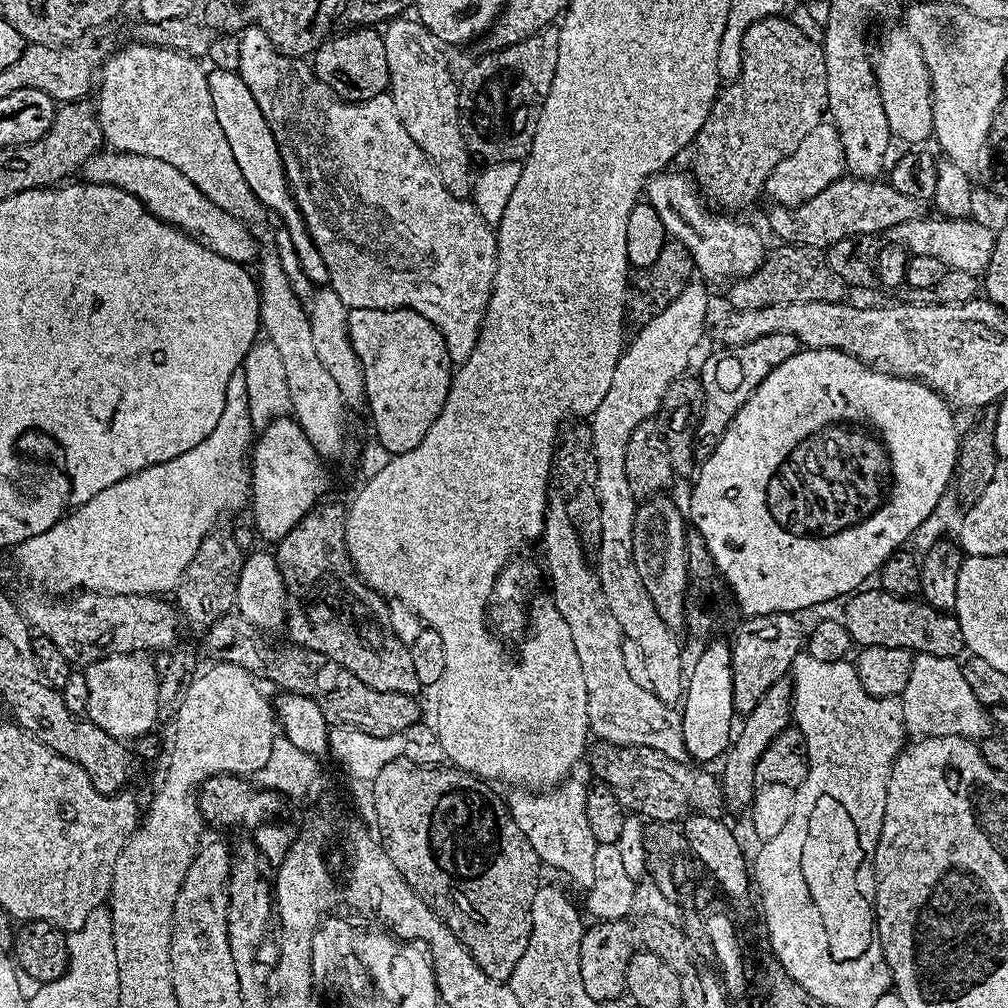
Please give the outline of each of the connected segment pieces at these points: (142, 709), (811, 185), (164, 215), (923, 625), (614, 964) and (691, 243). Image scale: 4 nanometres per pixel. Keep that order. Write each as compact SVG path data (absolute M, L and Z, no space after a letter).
M144 654L111 656L87 665L84 677L90 686L87 719L121 742L131 742L157 727L158 668Z
M821 122L798 142L798 146L769 174L764 183L766 196L776 206L795 206L809 200L845 175L844 147L840 145L838 130L830 122Z
M101 150L93 152L82 165L82 176L89 184L109 184L126 190L150 210L164 224L174 226L214 254L226 258L235 264L251 265L257 259L256 240L252 237L253 229L242 223L234 214L226 214L222 206L214 206L182 170L162 162L162 158L150 158L146 154Z
M879 586L867 588L857 591L851 598L843 601L845 604L842 622L850 634L853 645L860 648L894 646L906 648L913 654L925 652L953 658L959 657L959 652L965 651L962 630L955 615L939 612L920 598L895 596Z
M640 916L622 920L602 920L585 927L580 943L580 973L586 994L598 1002L613 1000L625 995L624 979L626 966L638 950L653 952L666 962L675 972L685 972L690 967L689 944L683 936L679 923L667 920L664 916Z
M663 170L648 177L646 181L646 200L652 205L652 208L662 218L662 226L665 233L671 239L682 242L690 250L693 265L700 268L708 276L728 276L727 278L739 278L748 276L758 266L764 263L766 247L764 240L760 237L760 232L756 228L747 228L744 224L739 224L736 220L731 220L731 215L721 214L713 210L702 199L702 193L691 175L683 176L680 172L673 170Z

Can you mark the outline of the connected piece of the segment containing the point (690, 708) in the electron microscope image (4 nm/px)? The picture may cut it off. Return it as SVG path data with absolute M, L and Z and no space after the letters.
M713 639L700 652L696 661L691 661L690 671L686 676L686 687L682 697L683 720L681 722L682 738L685 742L687 755L693 760L712 760L723 757L730 747L730 741L734 736L734 724L732 728L732 649L727 639Z

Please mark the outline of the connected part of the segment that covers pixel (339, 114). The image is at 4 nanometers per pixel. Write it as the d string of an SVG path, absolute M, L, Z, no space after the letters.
M249 26L245 28L243 32L239 33L239 37L241 40L240 77L242 78L242 82L246 82L246 86L250 86L250 94L254 94L254 102L258 102L258 110L262 110L262 114L266 118L266 122L274 134L274 142L278 142L278 150L280 151L280 157L284 163L284 173L288 179L288 186L291 188L292 196L296 199L296 204L300 207L300 212L304 216L304 225L308 227L308 233L316 247L315 255L317 257L321 256L321 258L324 259L324 268L328 271L327 283L336 291L338 298L342 298L342 302L350 310L353 308L409 308L412 312L422 314L422 318L426 318L442 334L442 338L448 347L449 361L456 366L464 364L466 358L470 354L470 350L474 350L474 346L476 345L476 339L480 333L480 325L484 323L484 311L488 305L488 298L492 293L492 278L494 276L494 270L496 269L496 233L494 228L483 220L482 214L479 213L476 205L473 204L471 199L460 200L454 194L450 194L450 190L446 190L446 186L442 186L442 178L438 178L438 174L434 170L434 166L430 166L426 154L422 154L422 150L416 145L414 138L410 138L410 134L406 134L406 126L402 126L402 122L394 110L394 102L392 101L391 95L385 94L382 96L375 96L369 100L361 100L359 102L341 100L336 93L330 90L330 86L323 84L323 82L312 73L312 65L307 59L294 56L283 56L278 49L272 46L270 38L266 38L266 34L260 28Z

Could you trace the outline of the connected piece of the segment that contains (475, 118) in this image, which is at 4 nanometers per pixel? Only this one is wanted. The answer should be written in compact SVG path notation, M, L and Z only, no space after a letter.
M549 26L501 52L484 52L481 60L469 66L464 81L458 84L460 125L469 153L492 164L523 161L527 156L533 129L524 123L533 119L534 109L544 102L558 60L559 37L559 27Z

